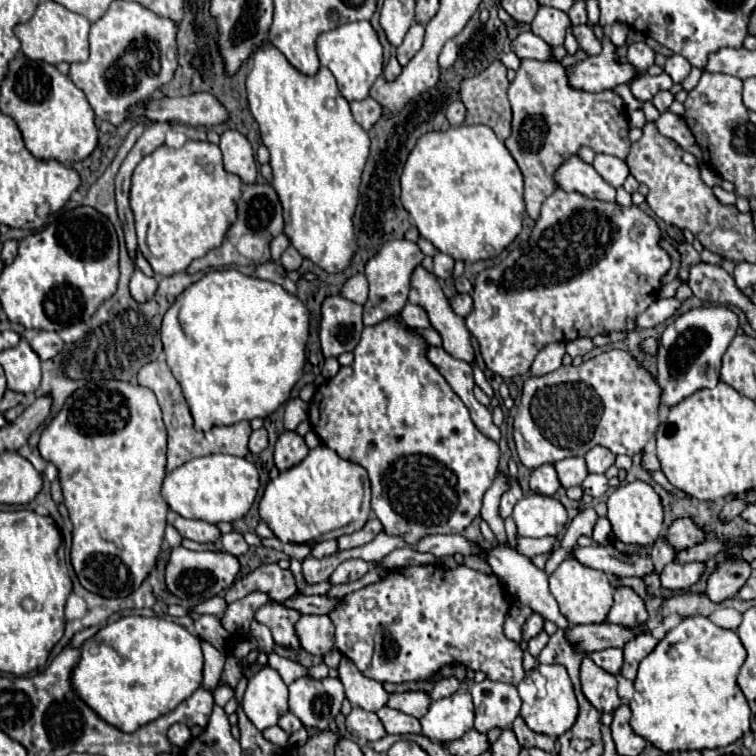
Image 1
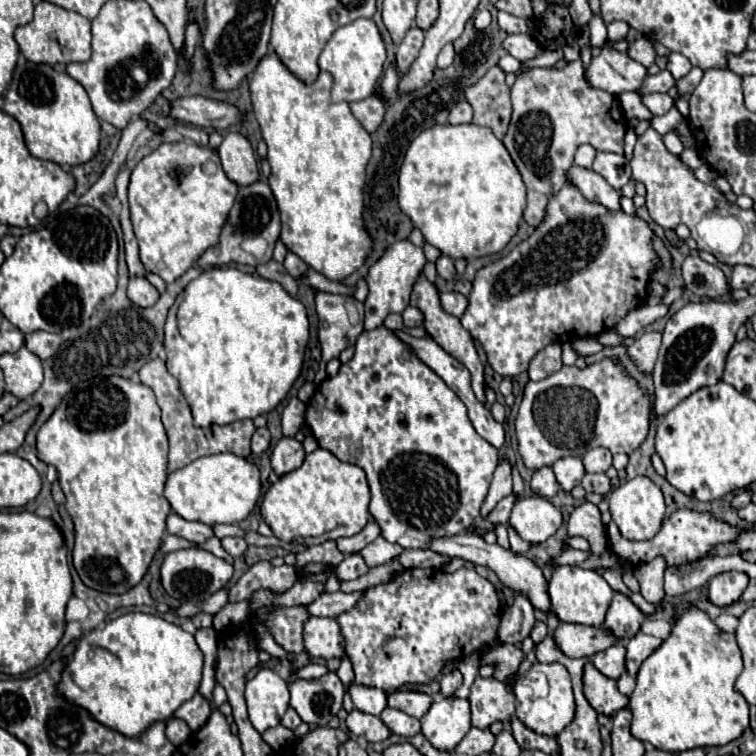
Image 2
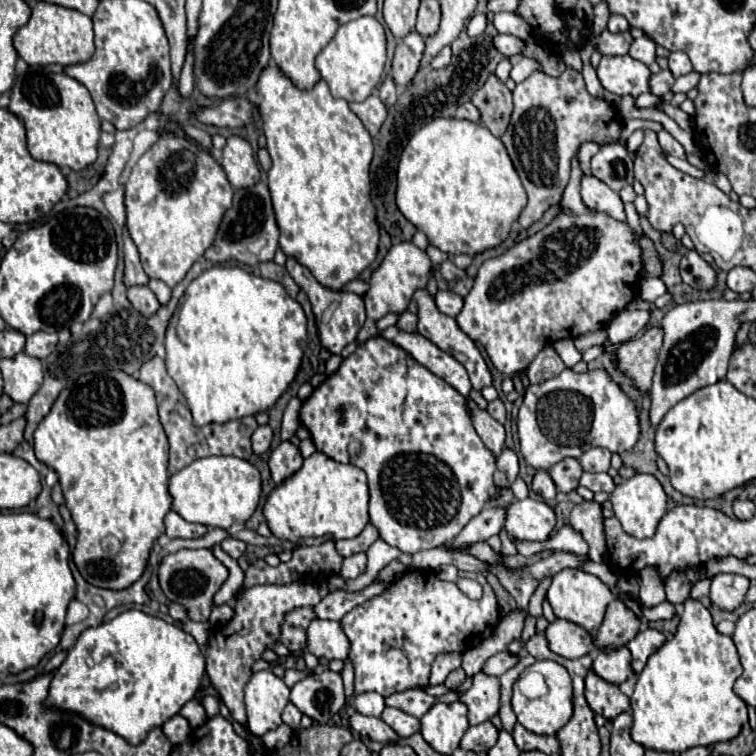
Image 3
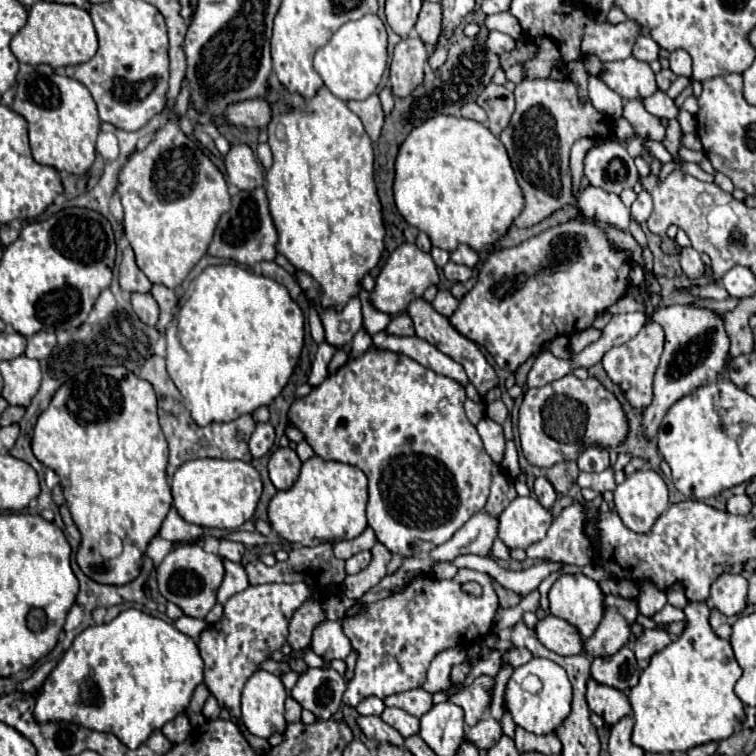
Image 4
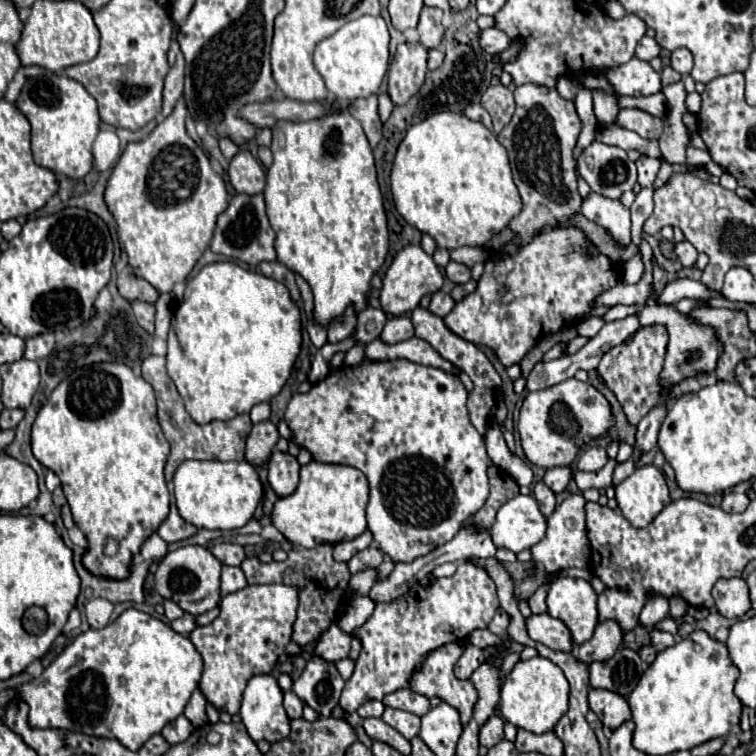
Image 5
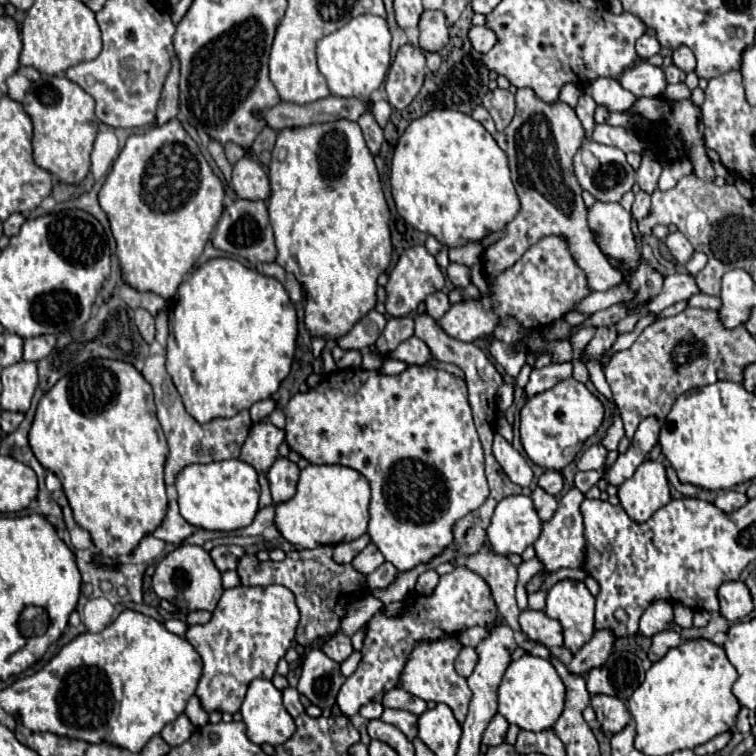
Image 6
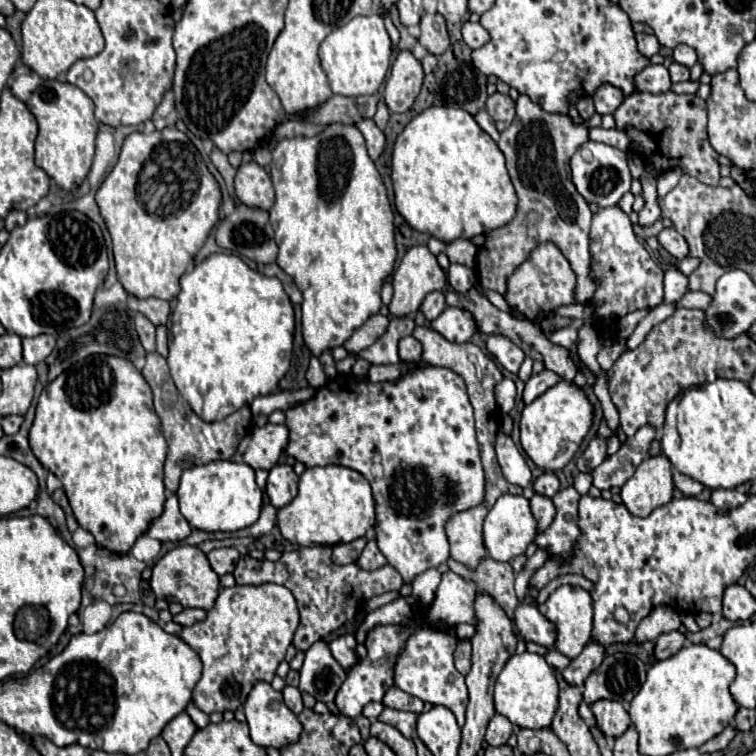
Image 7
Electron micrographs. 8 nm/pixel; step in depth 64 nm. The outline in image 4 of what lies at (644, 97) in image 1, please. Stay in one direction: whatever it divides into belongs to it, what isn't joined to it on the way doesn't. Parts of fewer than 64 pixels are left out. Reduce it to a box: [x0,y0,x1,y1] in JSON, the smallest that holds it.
[656,68,678,90]

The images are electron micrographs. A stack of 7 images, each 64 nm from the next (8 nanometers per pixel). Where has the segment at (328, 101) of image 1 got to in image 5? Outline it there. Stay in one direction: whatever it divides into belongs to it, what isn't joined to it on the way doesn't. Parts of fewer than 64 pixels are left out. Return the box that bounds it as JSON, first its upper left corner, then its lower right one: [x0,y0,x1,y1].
[264,112,388,326]

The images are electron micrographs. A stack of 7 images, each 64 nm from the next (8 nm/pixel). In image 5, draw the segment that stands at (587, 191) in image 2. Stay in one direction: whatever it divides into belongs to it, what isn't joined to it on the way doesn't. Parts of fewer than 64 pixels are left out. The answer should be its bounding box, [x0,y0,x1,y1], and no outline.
[582,192,632,248]

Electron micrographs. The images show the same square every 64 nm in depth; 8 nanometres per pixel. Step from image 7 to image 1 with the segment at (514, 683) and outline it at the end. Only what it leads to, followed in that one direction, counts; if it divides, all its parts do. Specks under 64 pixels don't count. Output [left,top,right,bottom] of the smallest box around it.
[520,664,578,738]

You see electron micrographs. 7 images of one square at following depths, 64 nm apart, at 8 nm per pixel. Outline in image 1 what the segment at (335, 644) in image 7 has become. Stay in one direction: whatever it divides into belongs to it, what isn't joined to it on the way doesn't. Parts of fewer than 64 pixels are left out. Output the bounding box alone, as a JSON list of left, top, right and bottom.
[296,616,336,656]

